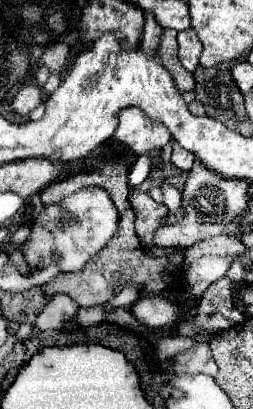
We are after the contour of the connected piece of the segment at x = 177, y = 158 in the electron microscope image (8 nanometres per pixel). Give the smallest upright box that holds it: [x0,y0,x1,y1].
[171,143,193,171]

